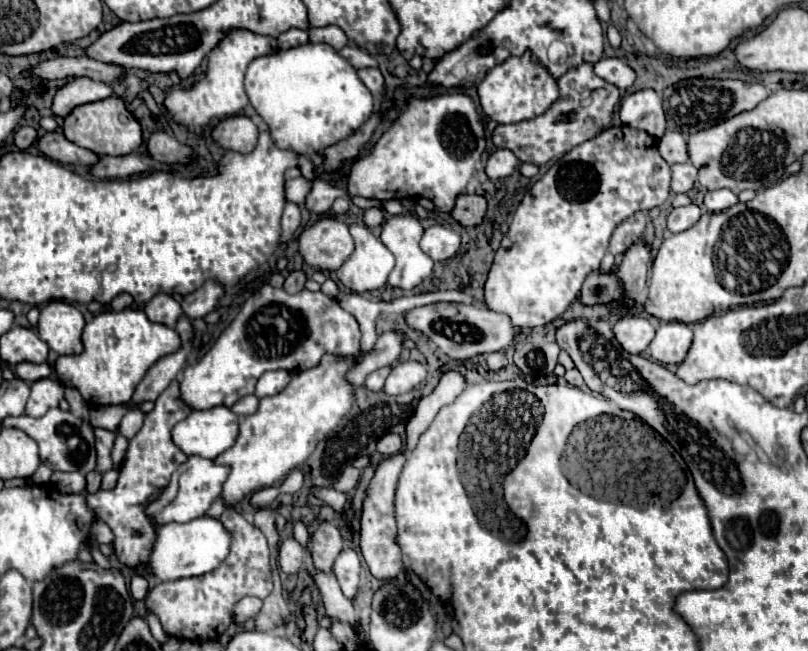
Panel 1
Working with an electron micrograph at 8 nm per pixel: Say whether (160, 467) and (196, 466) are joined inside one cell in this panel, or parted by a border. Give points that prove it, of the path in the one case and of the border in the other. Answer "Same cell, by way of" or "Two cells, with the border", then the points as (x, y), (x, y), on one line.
Two cells, with the border (156, 522), (152, 516), (147, 514), (148, 505), (154, 499), (157, 499), (160, 493), (167, 488), (175, 470), (181, 464), (184, 464), (188, 457)

